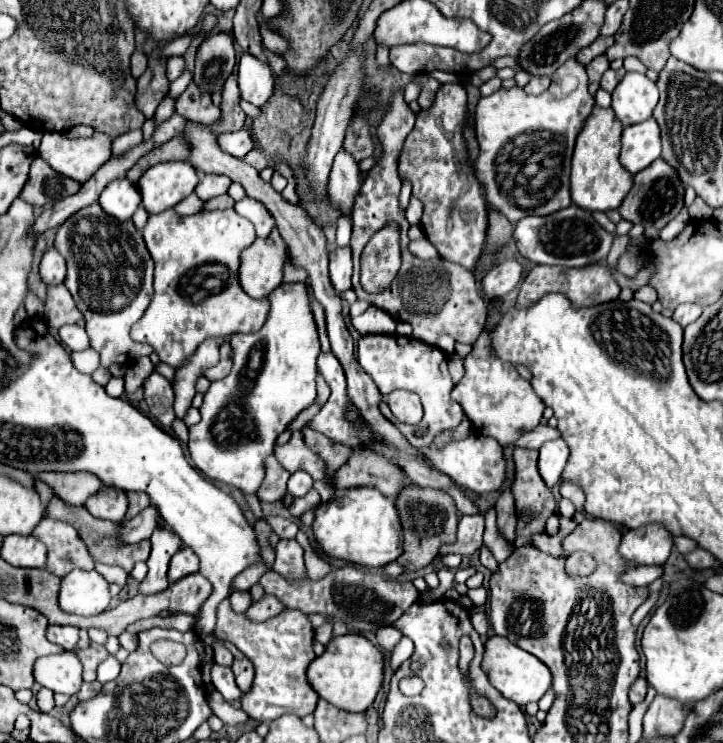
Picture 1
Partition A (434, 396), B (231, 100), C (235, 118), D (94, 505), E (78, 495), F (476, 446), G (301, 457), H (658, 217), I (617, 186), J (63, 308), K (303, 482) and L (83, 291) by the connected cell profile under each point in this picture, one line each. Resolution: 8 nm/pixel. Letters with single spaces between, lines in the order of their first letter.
A
B C
D
E
F
G
H
I
J
K
L

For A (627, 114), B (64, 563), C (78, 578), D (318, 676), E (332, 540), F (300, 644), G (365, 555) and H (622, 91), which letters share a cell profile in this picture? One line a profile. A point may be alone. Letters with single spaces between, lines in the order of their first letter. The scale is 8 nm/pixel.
A H
B
C
D
E G
F

